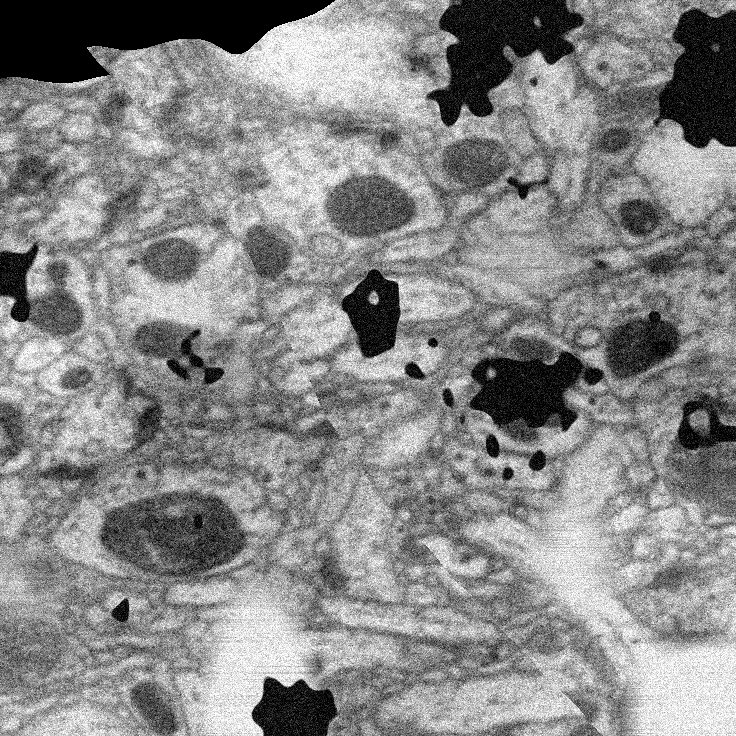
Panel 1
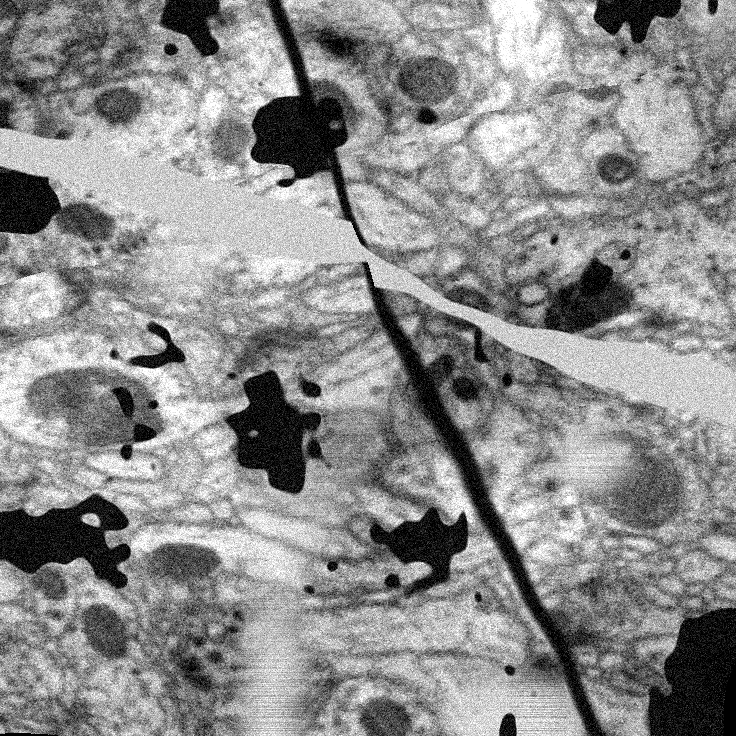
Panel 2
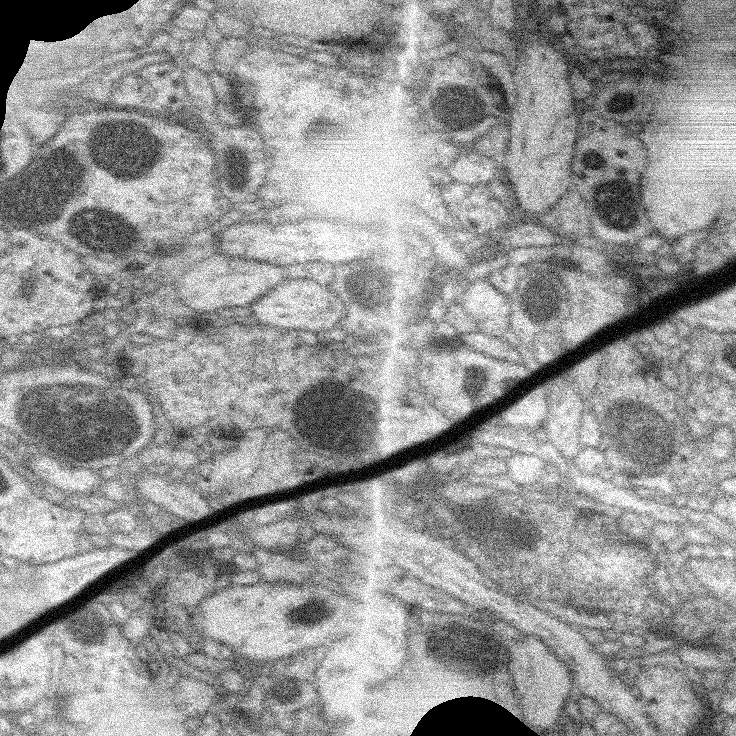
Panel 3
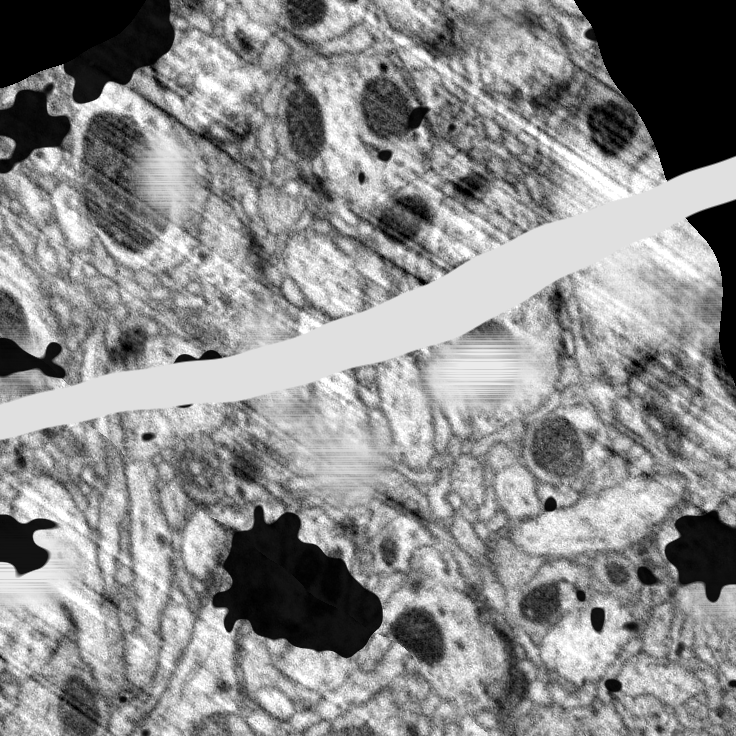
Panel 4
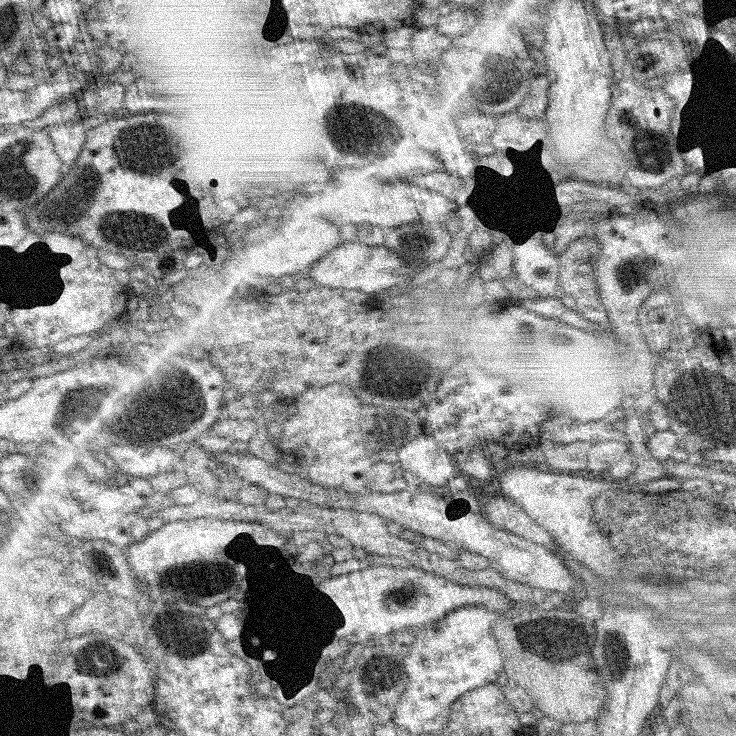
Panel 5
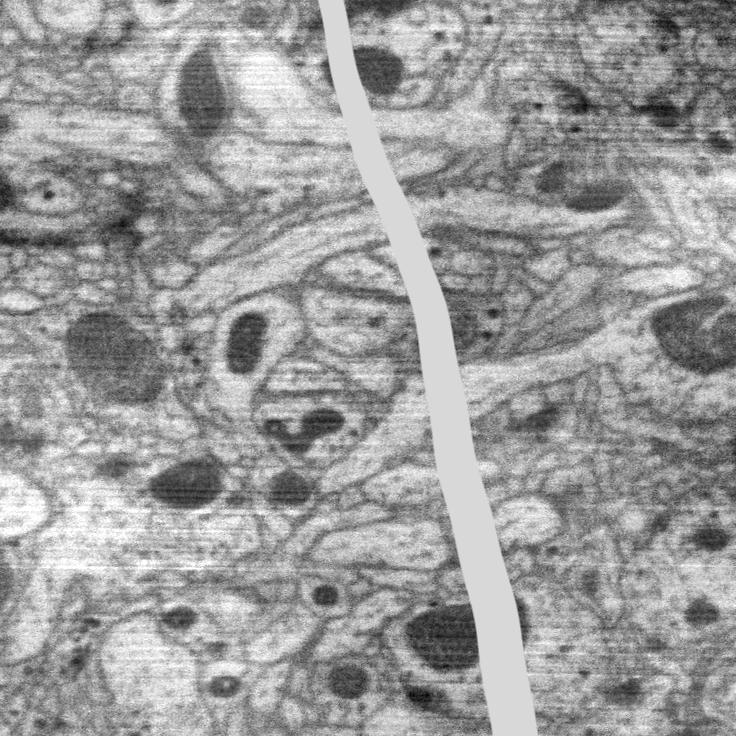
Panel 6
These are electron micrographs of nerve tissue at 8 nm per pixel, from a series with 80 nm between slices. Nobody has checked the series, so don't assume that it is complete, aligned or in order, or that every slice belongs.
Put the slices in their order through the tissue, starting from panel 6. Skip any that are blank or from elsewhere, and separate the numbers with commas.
6, 2, 1, 4, 5, 3

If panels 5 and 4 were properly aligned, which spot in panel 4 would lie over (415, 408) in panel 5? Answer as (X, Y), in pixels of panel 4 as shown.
(221, 486)

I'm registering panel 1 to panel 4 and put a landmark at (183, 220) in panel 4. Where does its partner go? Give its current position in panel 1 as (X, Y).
(220, 487)

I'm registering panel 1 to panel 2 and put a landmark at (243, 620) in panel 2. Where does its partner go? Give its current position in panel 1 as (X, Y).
(363, 709)

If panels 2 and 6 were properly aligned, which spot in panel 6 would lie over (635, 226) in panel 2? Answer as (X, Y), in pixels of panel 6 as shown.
(154, 561)

